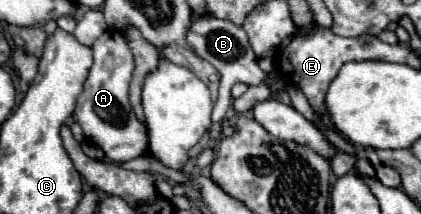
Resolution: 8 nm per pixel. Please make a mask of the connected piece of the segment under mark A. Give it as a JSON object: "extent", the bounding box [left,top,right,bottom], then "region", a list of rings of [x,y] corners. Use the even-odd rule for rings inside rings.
{"extent":[73,31,147,163],"region":[[[105,31],[105,35],[101,35],[91,49],[93,67],[89,69],[81,95],[77,97],[73,117],[81,125],[85,137],[101,147],[113,163],[123,163],[143,155],[143,151],[147,149],[147,129],[137,121],[129,105],[129,83],[135,69],[133,55],[119,31]]]}

